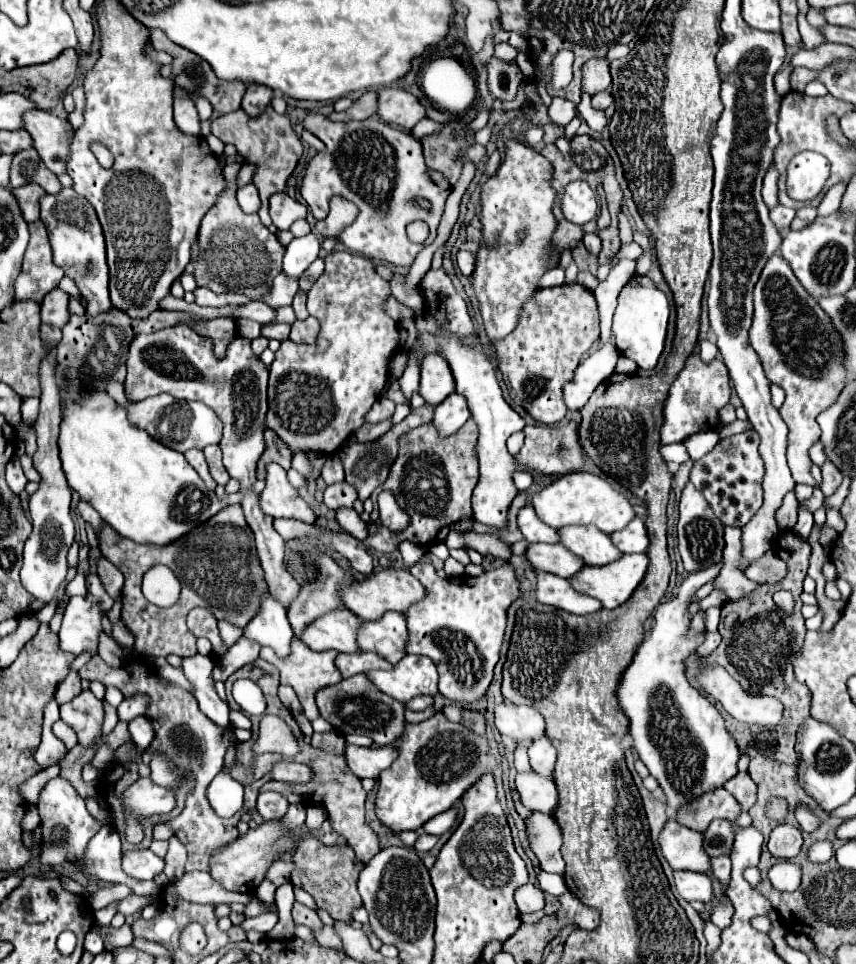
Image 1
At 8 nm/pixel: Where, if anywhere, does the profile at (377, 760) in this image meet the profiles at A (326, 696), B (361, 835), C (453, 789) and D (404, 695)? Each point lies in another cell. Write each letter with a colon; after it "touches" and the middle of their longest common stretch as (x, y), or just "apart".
A: touches (386, 745)
B: touches (350, 768)
C: touches (391, 763)
D: apart

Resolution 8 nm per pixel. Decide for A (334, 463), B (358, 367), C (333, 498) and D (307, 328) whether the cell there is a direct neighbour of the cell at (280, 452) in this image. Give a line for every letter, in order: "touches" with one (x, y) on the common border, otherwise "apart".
A: apart
B: touches (280, 439)
C: apart
D: apart

